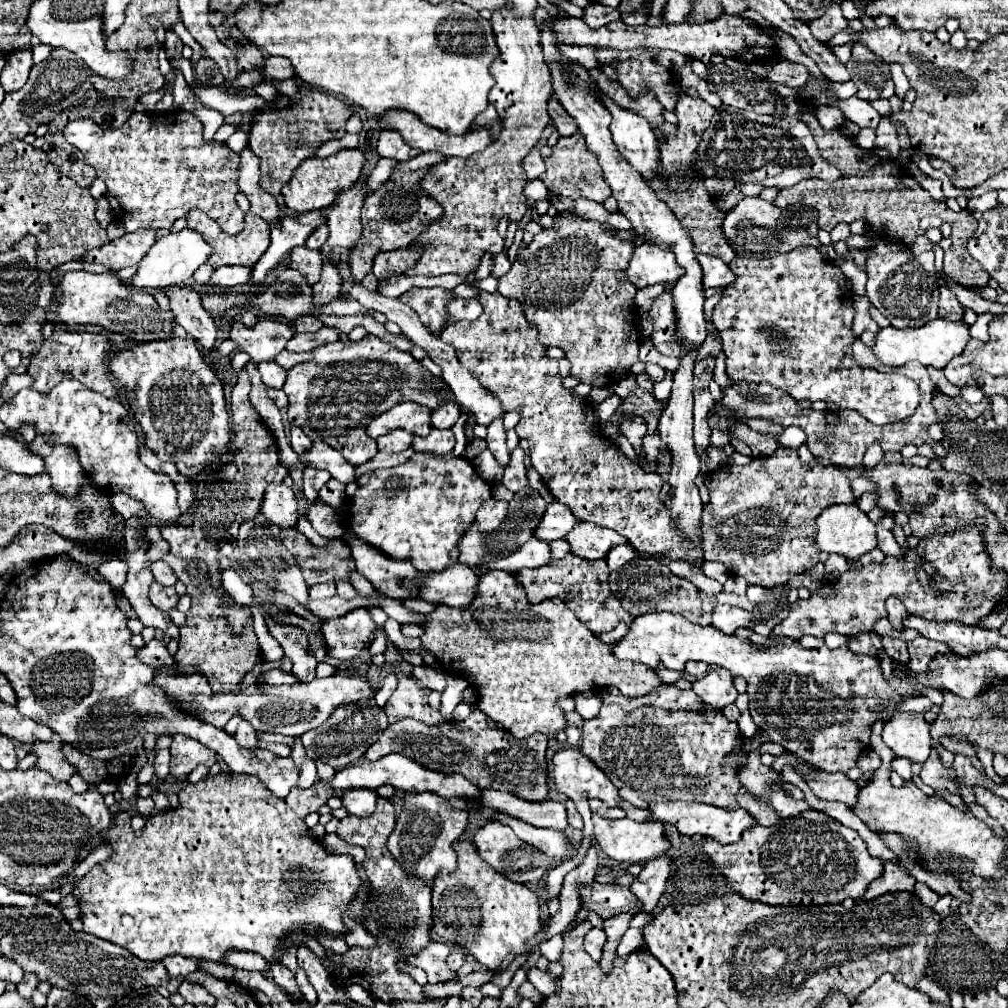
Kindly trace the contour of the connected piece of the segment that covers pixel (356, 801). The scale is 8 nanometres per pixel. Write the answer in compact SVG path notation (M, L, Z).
M373 790L343 792L343 796L341 796L343 808L345 808L349 814L359 816L359 818L365 818L365 816L373 814L373 810L375 810L375 800L377 800L377 794L375 794Z

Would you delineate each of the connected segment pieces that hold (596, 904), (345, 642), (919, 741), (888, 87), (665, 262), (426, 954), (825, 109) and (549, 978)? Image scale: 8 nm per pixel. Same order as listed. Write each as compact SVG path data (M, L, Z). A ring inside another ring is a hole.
M599 882L583 886L579 890L579 898L585 910L595 912L603 920L627 910L627 906L635 902L635 896L631 894L629 888L617 884L599 884Z
M355 610L355 614L347 614L347 618L325 622L321 626L321 636L327 654L335 660L347 662L359 656L375 630L377 624L371 614L367 610Z
M895 714L883 726L883 742L895 752L895 756L905 756L911 762L923 764L931 752L929 722L923 714Z
M853 44L851 60L845 64L851 80L859 88L857 98L873 102L877 98L891 98L895 94L889 64L883 62L863 44Z
M641 242L627 268L627 276L639 288L657 282L677 282L683 276L683 268L675 262L675 254L669 248L659 248L655 242Z
M431 942L423 952L419 952L415 958L411 958L411 964L423 968L427 972L427 978L431 984L439 984L439 982L447 982L457 976L457 972L447 966L447 956L449 956L447 944Z
M819 106L819 108L815 110L815 118L819 120L819 124L821 124L825 130L841 128L841 124L845 122L845 120L843 120L843 114L839 114L839 110L835 110L833 106Z
M531 968L527 970L527 980L545 996L545 994L551 994L555 990L555 984L557 984L557 978L549 972L543 972L539 968Z

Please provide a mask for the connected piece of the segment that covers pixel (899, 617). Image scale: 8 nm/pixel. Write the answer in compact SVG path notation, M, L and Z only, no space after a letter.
M891 596L891 598L887 598L887 602L885 602L885 608L887 608L887 612L889 612L889 622L893 624L893 628L903 628L903 618L907 618L907 610L905 610L905 606L903 606L903 602L897 598L897 596Z

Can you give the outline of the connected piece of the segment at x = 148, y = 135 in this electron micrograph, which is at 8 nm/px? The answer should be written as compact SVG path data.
M173 110L173 112L169 112L169 116L167 116L167 114L155 114L155 112L135 112L135 114L127 120L127 124L123 124L123 126L117 128L117 130L101 130L101 126L95 124L91 118L77 118L77 120L69 122L69 124L63 128L63 136L65 136L65 140L67 140L71 146L75 146L77 150L83 152L85 162L87 162L89 166L93 166L93 168L97 170L97 176L107 184L107 194L105 194L105 198L109 200L113 212L117 214L117 222L121 222L127 232L135 232L135 230L139 230L139 228L151 228L151 230L167 228L167 230L169 230L171 224L173 224L177 218L183 218L189 210L195 210L195 208L203 210L205 214L211 214L211 218L215 218L215 222L219 222L221 228L223 228L227 234L237 234L239 230L243 230L243 216L245 216L245 214L241 212L241 208L237 206L237 200L235 200L235 196L237 196L237 192L239 192L239 186L237 186L237 178L239 178L239 154L235 154L233 150L229 150L227 144L219 144L219 142L209 144L209 142L205 142L205 140L203 140L203 126L201 126L201 120L199 120L197 116L193 116L191 112Z

